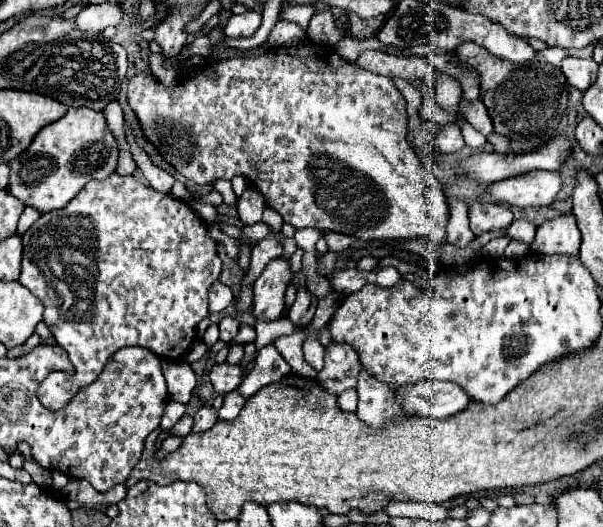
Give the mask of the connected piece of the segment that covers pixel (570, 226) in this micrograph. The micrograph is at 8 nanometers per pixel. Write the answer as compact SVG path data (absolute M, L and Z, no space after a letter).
M560 214L538 226L532 250L538 254L570 254L580 250L580 230L572 214Z

